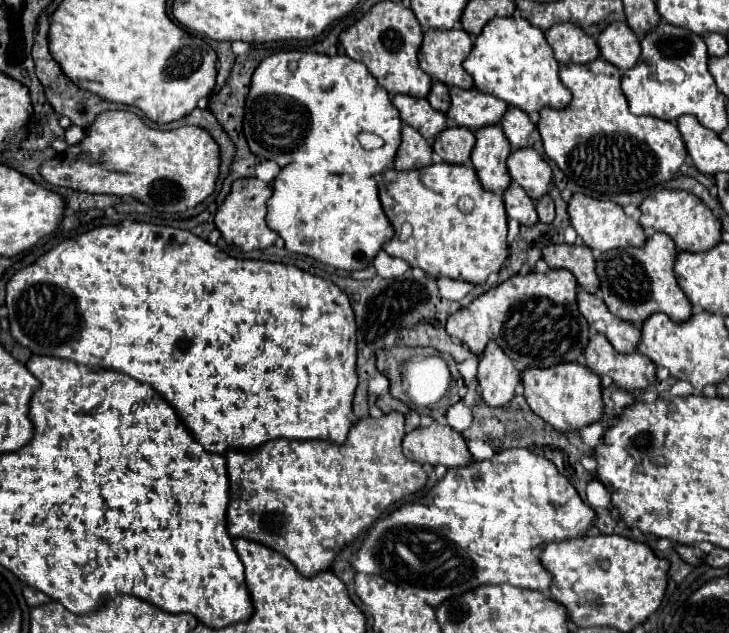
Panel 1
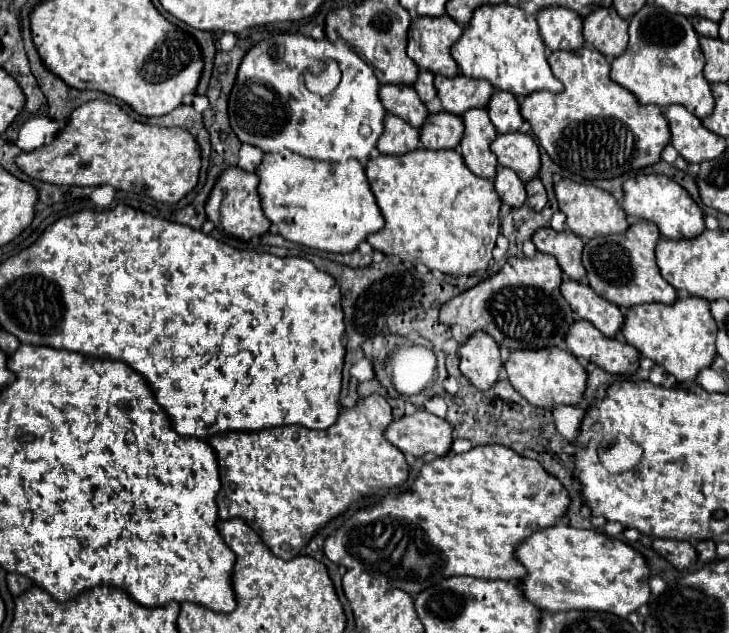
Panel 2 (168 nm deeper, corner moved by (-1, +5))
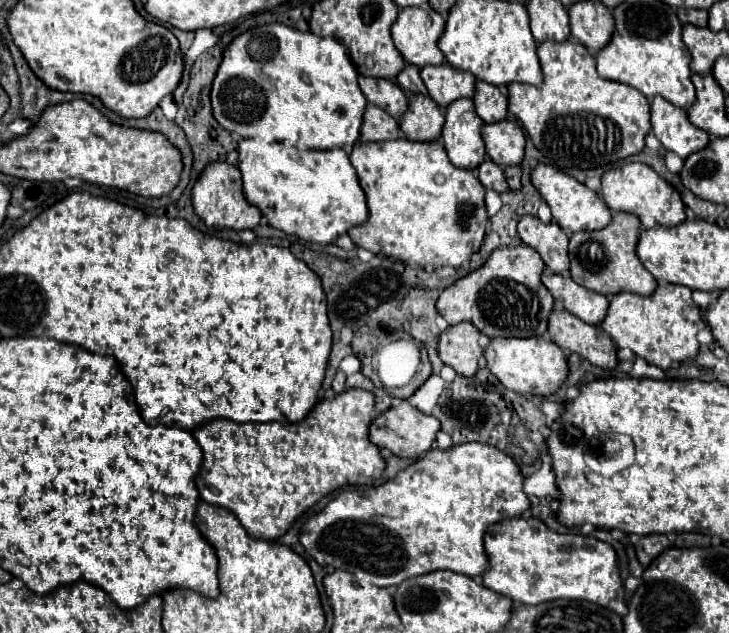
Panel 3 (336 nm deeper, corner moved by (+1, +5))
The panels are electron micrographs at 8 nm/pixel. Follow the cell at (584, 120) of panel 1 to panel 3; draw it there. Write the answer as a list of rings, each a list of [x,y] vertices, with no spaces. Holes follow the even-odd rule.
[[[543,41],[537,47],[537,55],[543,69],[543,83],[539,87],[525,83],[507,85],[509,111],[527,129],[533,145],[547,159],[551,159],[551,163],[557,169],[569,173],[575,169],[611,167],[613,161],[627,159],[645,147],[645,135],[649,133],[651,123],[649,123],[649,101],[643,93],[639,93],[631,85],[599,77],[595,71],[595,57],[581,43]]]

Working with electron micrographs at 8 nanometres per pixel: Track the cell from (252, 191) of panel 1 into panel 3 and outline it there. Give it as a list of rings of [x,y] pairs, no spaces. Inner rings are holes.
[[[223,161],[209,163],[201,171],[201,175],[193,187],[191,201],[193,201],[195,213],[205,221],[208,228],[219,227],[221,229],[235,229],[235,231],[255,229],[261,219],[261,211],[257,207],[253,207],[243,195],[239,169],[235,165],[229,165]]]

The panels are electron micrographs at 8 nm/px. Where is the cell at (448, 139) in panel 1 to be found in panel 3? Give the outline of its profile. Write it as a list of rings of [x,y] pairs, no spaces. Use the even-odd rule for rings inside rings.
[[[411,93],[409,109],[399,119],[399,129],[411,141],[435,141],[441,135],[443,119],[443,111],[431,97]]]

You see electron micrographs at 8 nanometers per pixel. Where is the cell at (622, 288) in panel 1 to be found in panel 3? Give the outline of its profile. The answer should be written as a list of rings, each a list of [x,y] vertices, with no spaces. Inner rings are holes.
[[[615,213],[611,223],[599,231],[573,233],[569,239],[569,259],[571,259],[571,279],[591,291],[605,297],[613,297],[619,291],[629,291],[637,295],[651,295],[657,287],[655,279],[641,265],[635,247],[639,239],[639,219],[631,213]]]

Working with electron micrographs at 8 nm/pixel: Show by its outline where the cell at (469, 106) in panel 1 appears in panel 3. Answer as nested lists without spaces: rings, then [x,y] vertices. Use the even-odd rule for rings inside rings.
[[[449,63],[423,67],[421,79],[429,91],[429,97],[439,107],[447,107],[461,97],[471,97],[475,91],[475,77],[467,71],[451,67]]]

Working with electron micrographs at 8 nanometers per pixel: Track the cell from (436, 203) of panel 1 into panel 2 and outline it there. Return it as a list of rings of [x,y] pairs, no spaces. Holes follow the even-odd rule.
[[[417,149],[417,151],[411,151],[411,153],[405,153],[405,155],[399,155],[399,157],[391,157],[391,155],[375,155],[369,159],[367,163],[367,179],[371,183],[371,191],[375,193],[375,199],[377,199],[377,205],[385,217],[385,229],[381,229],[379,233],[373,233],[369,235],[367,243],[373,245],[373,249],[377,251],[383,251],[385,255],[395,255],[399,257],[401,261],[411,261],[411,263],[423,263],[427,265],[431,271],[437,269],[437,271],[443,271],[447,275],[453,275],[453,277],[459,277],[459,275],[473,275],[477,271],[487,271],[489,267],[489,261],[493,259],[491,251],[495,249],[495,241],[501,233],[501,219],[499,219],[499,209],[501,209],[501,199],[497,197],[497,191],[493,189],[493,183],[483,179],[483,177],[477,177],[475,173],[469,171],[469,167],[465,165],[463,157],[459,151],[455,149],[449,149],[449,151],[427,151],[427,149]]]

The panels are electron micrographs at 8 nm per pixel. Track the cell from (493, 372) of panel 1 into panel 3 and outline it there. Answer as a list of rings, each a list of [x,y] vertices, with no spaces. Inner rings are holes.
[[[471,323],[451,325],[439,333],[437,353],[439,359],[453,367],[459,375],[471,377],[477,371],[477,359],[483,355],[479,345],[479,331]]]

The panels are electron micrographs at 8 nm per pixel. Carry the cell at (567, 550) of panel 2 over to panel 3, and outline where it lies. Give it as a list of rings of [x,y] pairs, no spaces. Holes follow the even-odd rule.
[[[537,517],[503,519],[491,525],[483,543],[491,565],[487,567],[487,573],[483,573],[481,585],[509,597],[517,605],[537,605],[553,599],[585,599],[597,605],[607,605],[611,599],[617,597],[617,591],[623,587],[617,567],[617,555],[611,545],[597,541],[595,537],[555,533]]]

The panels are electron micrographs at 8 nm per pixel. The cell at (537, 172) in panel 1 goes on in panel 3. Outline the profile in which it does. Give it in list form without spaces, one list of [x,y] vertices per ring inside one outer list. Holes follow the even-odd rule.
[[[503,119],[497,123],[483,125],[481,137],[485,143],[487,157],[497,165],[507,167],[521,163],[525,149],[525,135],[517,121]]]

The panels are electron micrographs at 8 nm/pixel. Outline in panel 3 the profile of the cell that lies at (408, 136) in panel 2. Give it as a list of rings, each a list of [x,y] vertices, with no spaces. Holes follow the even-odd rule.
[[[367,105],[361,125],[361,141],[389,141],[399,137],[399,123],[377,105]]]

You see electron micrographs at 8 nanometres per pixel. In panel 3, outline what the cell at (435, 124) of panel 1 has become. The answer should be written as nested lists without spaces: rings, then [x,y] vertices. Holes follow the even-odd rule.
[[[359,77],[359,87],[369,103],[385,109],[391,117],[399,119],[403,111],[407,111],[407,97],[389,79],[373,79],[373,77]]]

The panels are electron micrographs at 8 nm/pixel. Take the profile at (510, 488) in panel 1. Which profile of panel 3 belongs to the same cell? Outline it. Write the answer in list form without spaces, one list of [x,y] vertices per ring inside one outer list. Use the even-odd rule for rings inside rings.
[[[468,442],[461,445],[453,445],[449,449],[429,449],[423,457],[419,457],[415,463],[411,463],[409,467],[405,467],[403,471],[399,471],[393,479],[389,479],[387,483],[379,485],[379,487],[365,487],[365,489],[349,489],[349,491],[341,491],[333,501],[329,501],[325,505],[325,509],[321,509],[319,513],[311,515],[299,529],[299,543],[305,547],[305,551],[319,563],[319,565],[331,565],[335,569],[347,569],[347,571],[355,571],[361,569],[365,573],[369,573],[371,583],[379,585],[379,587],[397,587],[401,581],[409,579],[409,577],[417,577],[417,575],[425,575],[431,571],[439,571],[439,569],[449,569],[467,577],[481,577],[489,565],[487,555],[485,555],[485,547],[483,547],[483,535],[487,531],[489,525],[501,521],[501,519],[511,519],[511,517],[519,517],[523,511],[529,509],[529,499],[523,493],[523,475],[517,467],[517,463],[505,455],[503,451],[495,449],[493,445],[480,442]]]

